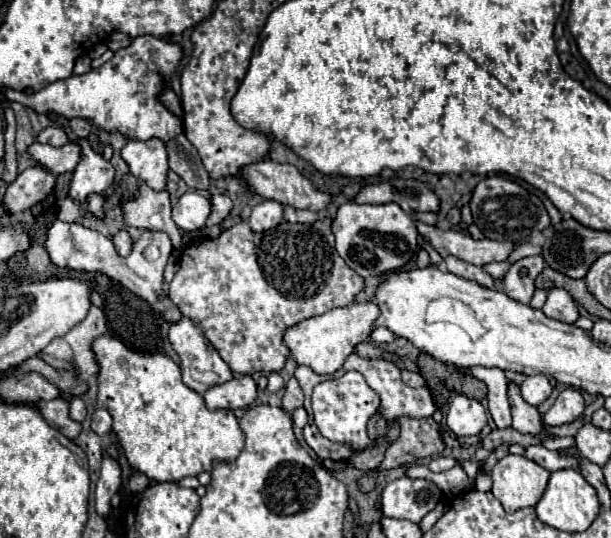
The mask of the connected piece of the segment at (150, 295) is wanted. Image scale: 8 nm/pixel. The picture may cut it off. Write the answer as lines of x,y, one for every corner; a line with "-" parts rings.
55,221
53,227
47,231
47,243
45,243
51,261
57,267
69,267
69,269
77,269
77,271
101,271
113,279
117,279
119,283
123,283
129,291
133,291
135,295
143,297
151,309
163,319
163,323
173,325
177,321
181,321
183,313
179,311
179,307
167,297
165,289
163,289
163,269
169,261
169,255
173,251
173,245
169,241
169,237
165,233
159,231
143,231
143,235
135,241
133,251
129,257
119,257
115,251
115,245
111,239
107,239
105,235
81,225
81,223
63,223
63,221

